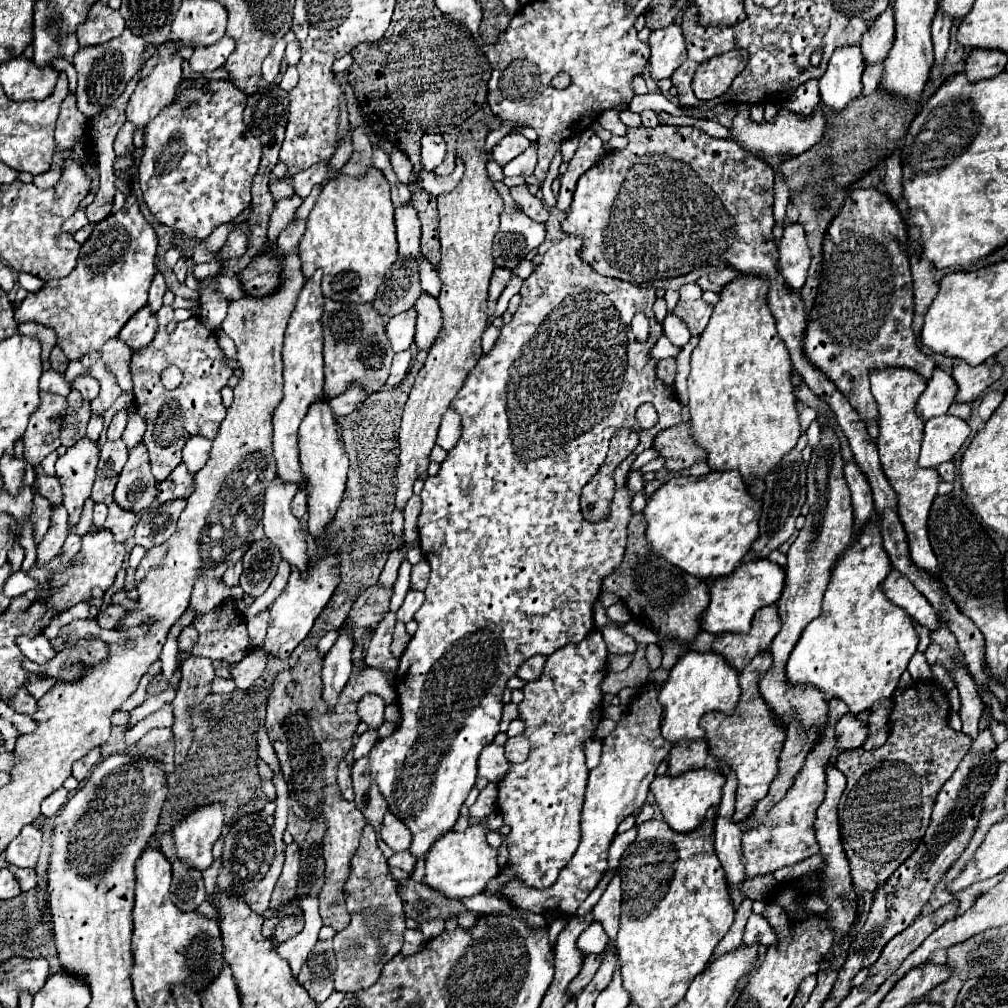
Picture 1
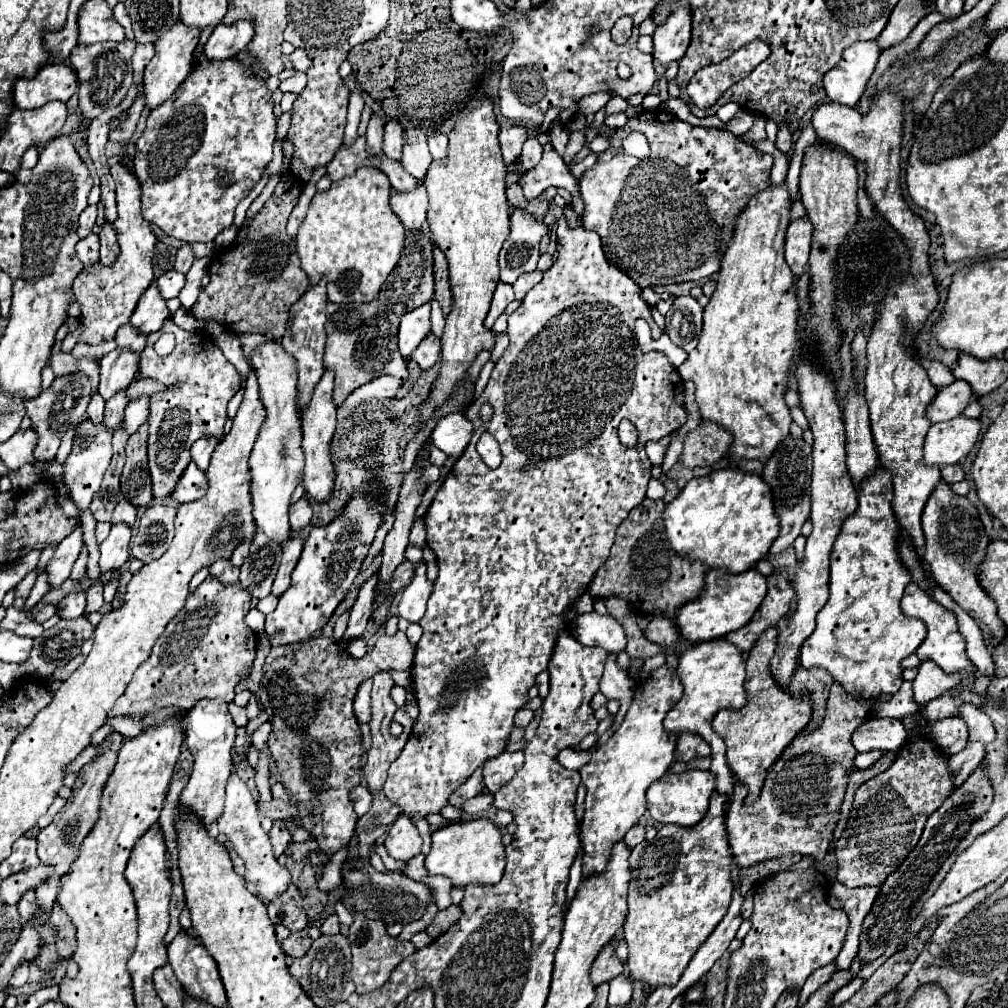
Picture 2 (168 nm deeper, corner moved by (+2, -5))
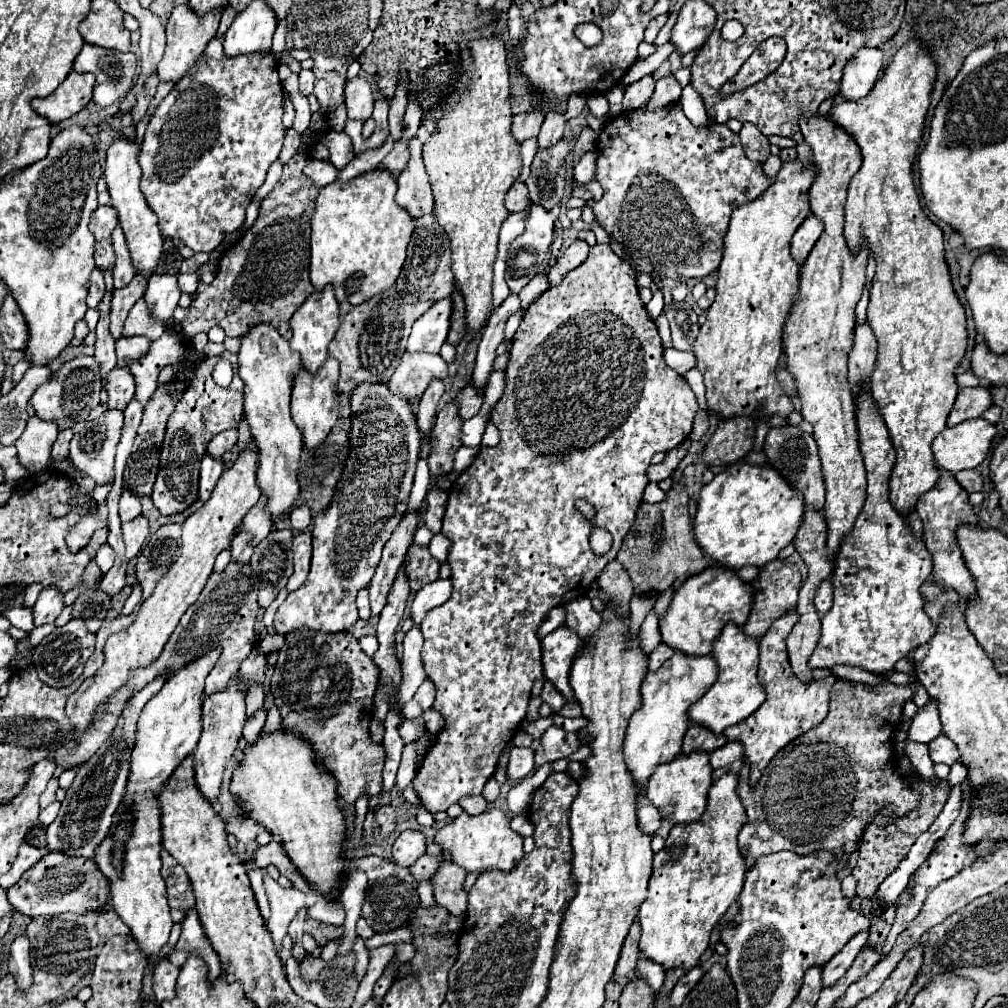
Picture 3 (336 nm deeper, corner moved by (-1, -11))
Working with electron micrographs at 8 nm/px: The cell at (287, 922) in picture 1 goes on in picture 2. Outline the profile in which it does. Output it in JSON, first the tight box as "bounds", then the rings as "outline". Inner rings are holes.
{"bounds":[282,931,312,957],"outline":[[[298,931],[298,933],[292,933],[282,943],[282,949],[288,957],[302,957],[304,953],[308,953],[310,945],[312,945],[312,939],[306,935],[306,931]]]}

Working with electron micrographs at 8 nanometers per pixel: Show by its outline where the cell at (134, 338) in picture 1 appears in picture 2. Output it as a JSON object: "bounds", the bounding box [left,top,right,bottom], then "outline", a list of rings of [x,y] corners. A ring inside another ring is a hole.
{"bounds":[130,283,170,335],"outline":[[[152,283],[152,285],[144,291],[144,295],[140,297],[138,307],[136,307],[136,311],[134,311],[134,315],[132,315],[130,321],[132,321],[132,325],[138,327],[142,333],[150,335],[150,333],[160,331],[162,323],[164,323],[168,317],[170,317],[170,311],[168,311],[168,307],[166,307],[166,301],[162,299],[156,283]]]}

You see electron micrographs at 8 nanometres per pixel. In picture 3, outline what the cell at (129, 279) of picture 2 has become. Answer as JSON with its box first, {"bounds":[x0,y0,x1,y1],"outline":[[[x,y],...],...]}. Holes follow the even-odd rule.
{"bounds":[103,137,163,279],"outline":[[[125,137],[115,139],[111,143],[111,147],[107,149],[107,163],[105,163],[103,175],[105,175],[107,187],[109,187],[111,205],[119,213],[119,223],[121,223],[123,233],[125,233],[125,241],[129,247],[131,263],[135,267],[135,275],[149,279],[157,267],[157,261],[159,261],[163,237],[161,237],[159,227],[157,227],[157,217],[151,211],[151,207],[147,205],[147,199],[143,199],[143,193],[139,189],[139,179],[141,179],[141,167],[137,163],[139,149],[141,147],[137,143],[129,143]]]}

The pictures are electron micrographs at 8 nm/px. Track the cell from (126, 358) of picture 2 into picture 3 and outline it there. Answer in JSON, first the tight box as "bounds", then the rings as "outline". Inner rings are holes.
{"bounds":[117,337,149,367],"outline":[[[121,337],[117,341],[117,367],[129,367],[131,361],[139,361],[149,349],[147,337]]]}

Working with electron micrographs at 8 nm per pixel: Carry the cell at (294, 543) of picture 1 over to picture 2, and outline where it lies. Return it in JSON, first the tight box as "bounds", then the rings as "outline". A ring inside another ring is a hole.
{"bounds":[250,337,304,543],"outline":[[[270,337],[262,347],[250,353],[252,371],[258,377],[260,385],[260,401],[266,409],[264,425],[260,427],[258,439],[250,453],[250,497],[256,517],[256,527],[260,527],[272,541],[284,543],[290,537],[290,523],[288,523],[288,509],[300,497],[304,497],[302,485],[302,425],[300,413],[296,407],[296,361],[292,355],[284,351],[276,337]]]}

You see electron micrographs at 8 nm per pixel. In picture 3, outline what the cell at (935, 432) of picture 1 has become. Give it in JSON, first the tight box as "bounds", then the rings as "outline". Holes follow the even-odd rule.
{"bounds":[931,417,995,473],"outline":[[[981,417],[947,427],[935,437],[931,447],[937,467],[951,473],[977,467],[989,453],[995,433],[995,425]]]}

